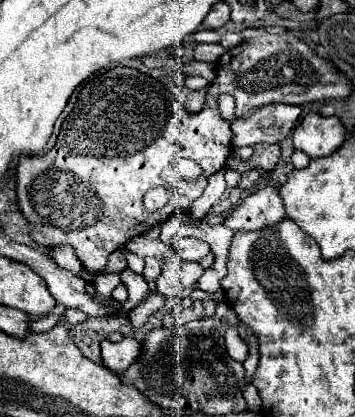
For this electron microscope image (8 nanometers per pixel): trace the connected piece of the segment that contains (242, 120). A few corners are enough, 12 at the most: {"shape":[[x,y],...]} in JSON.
{"shape":[[275,104],[231,122],[233,148],[281,144],[301,114]]}

